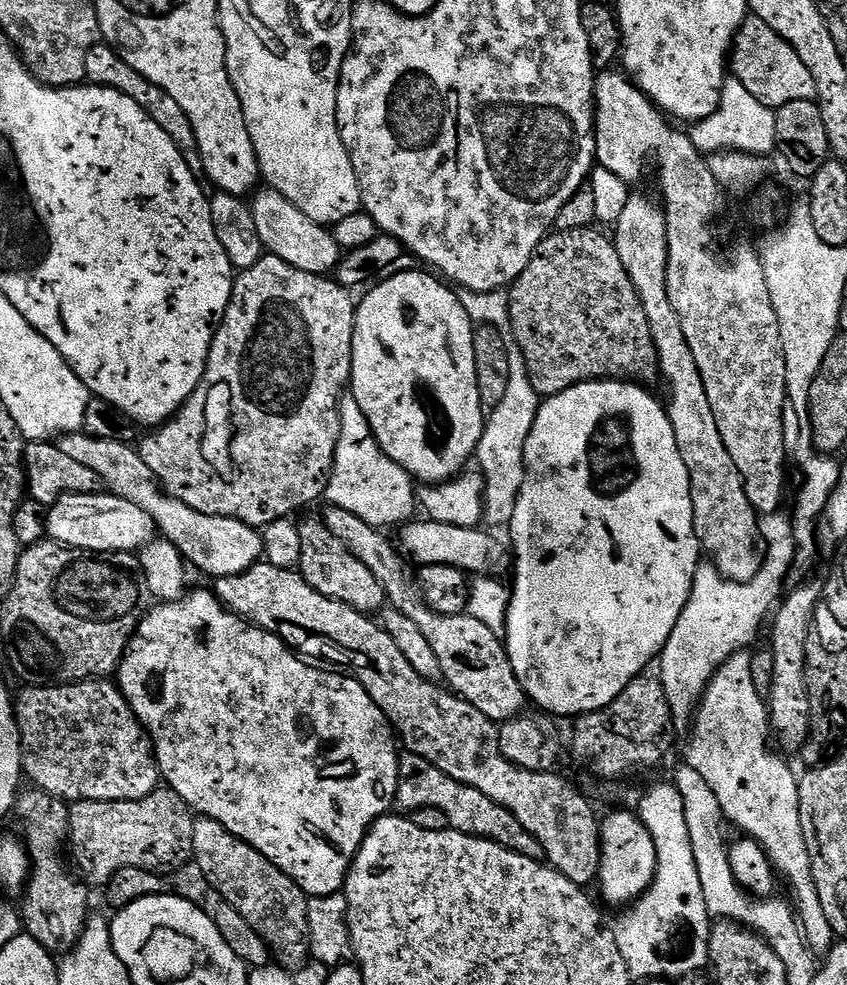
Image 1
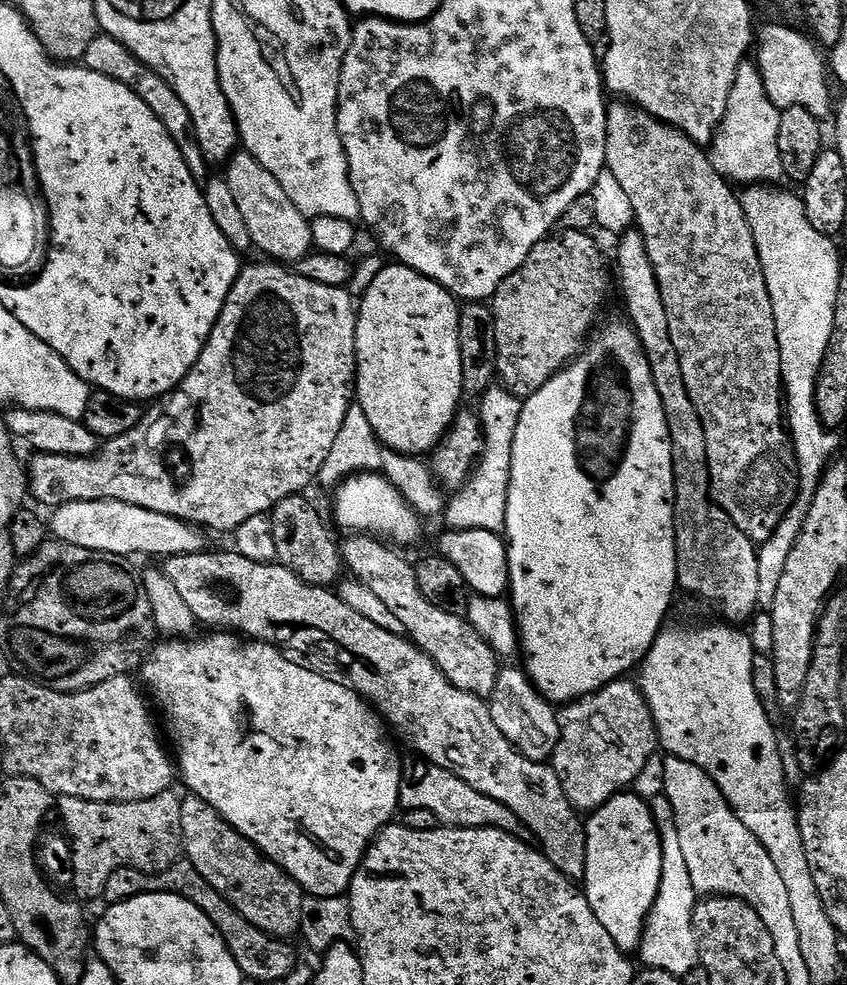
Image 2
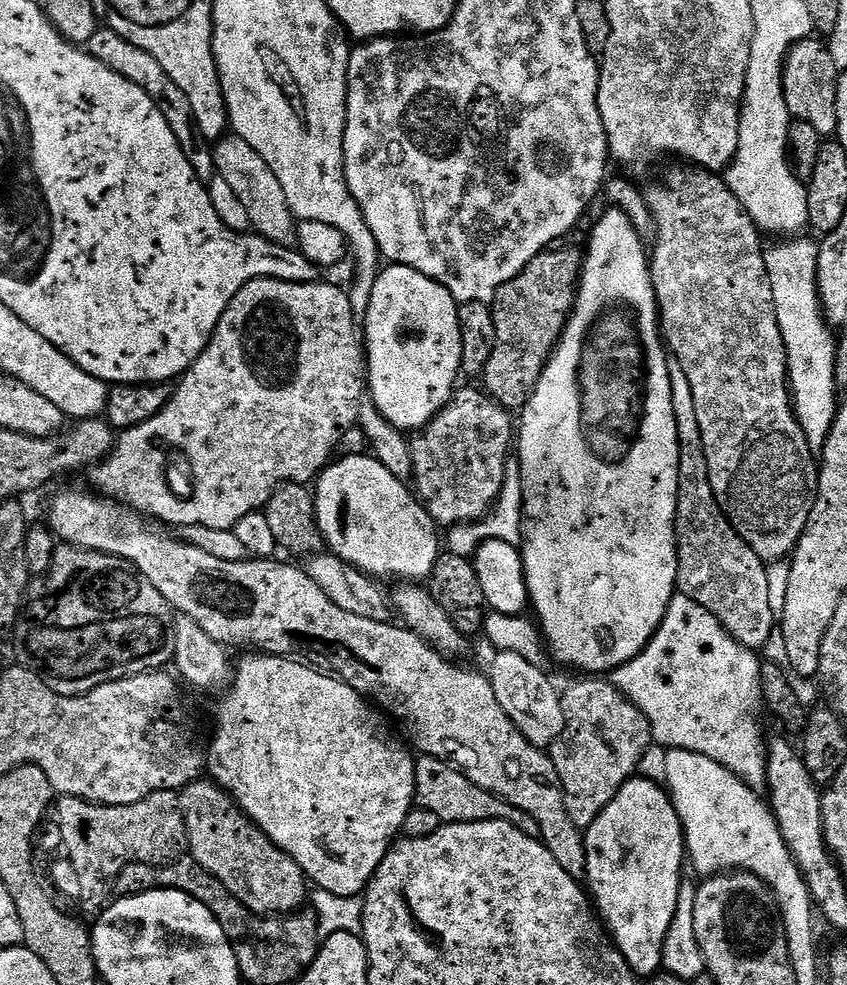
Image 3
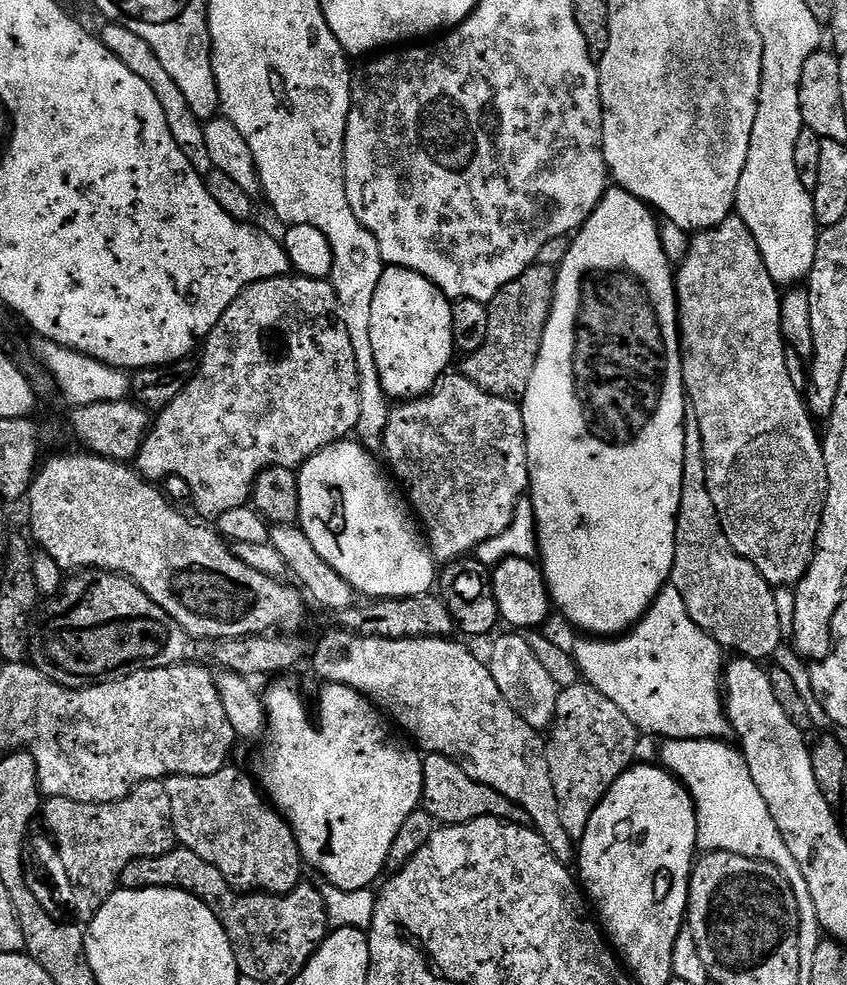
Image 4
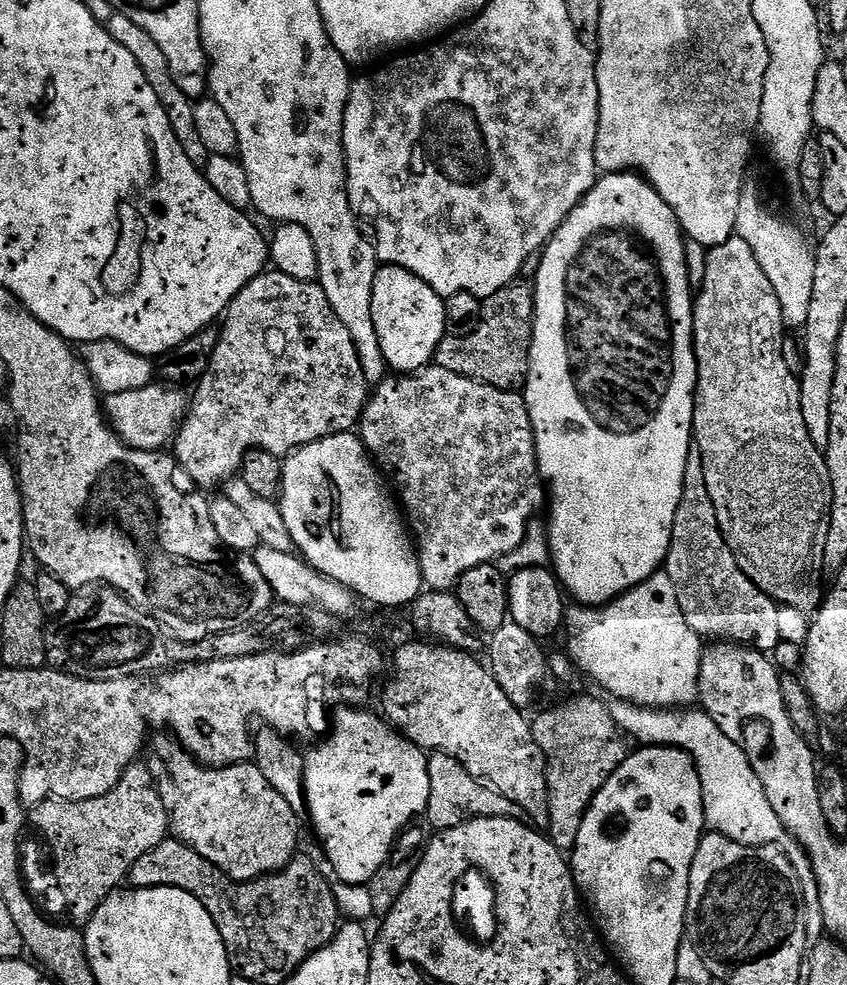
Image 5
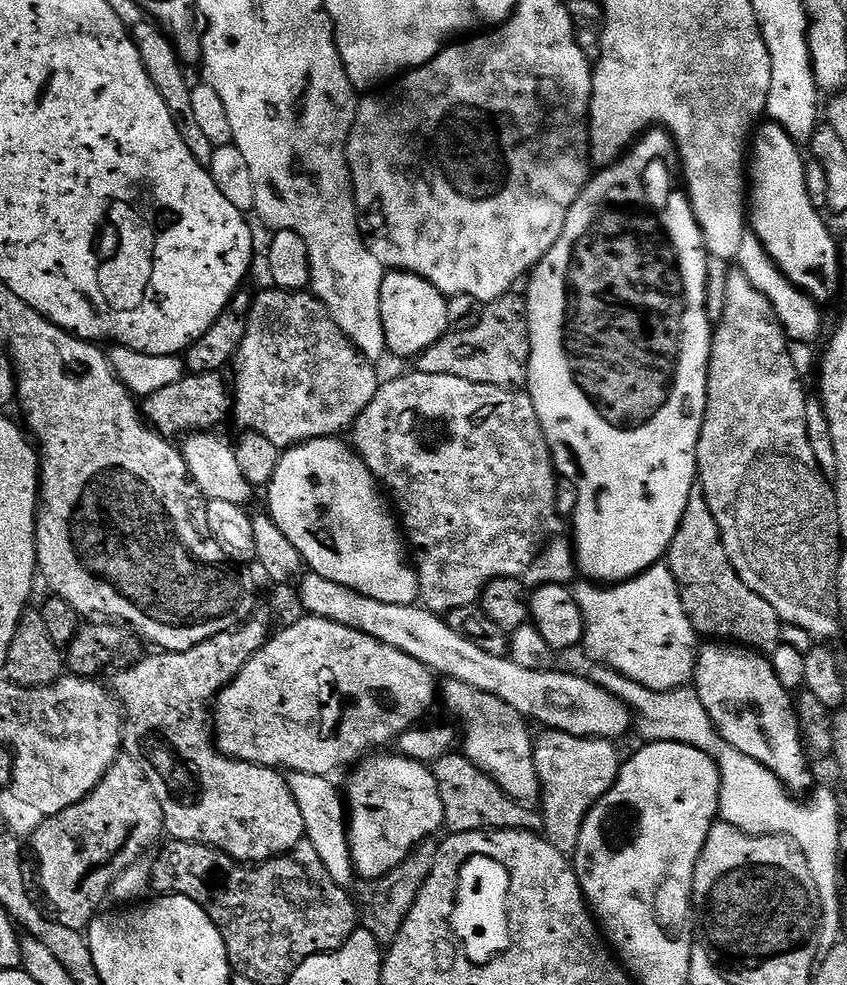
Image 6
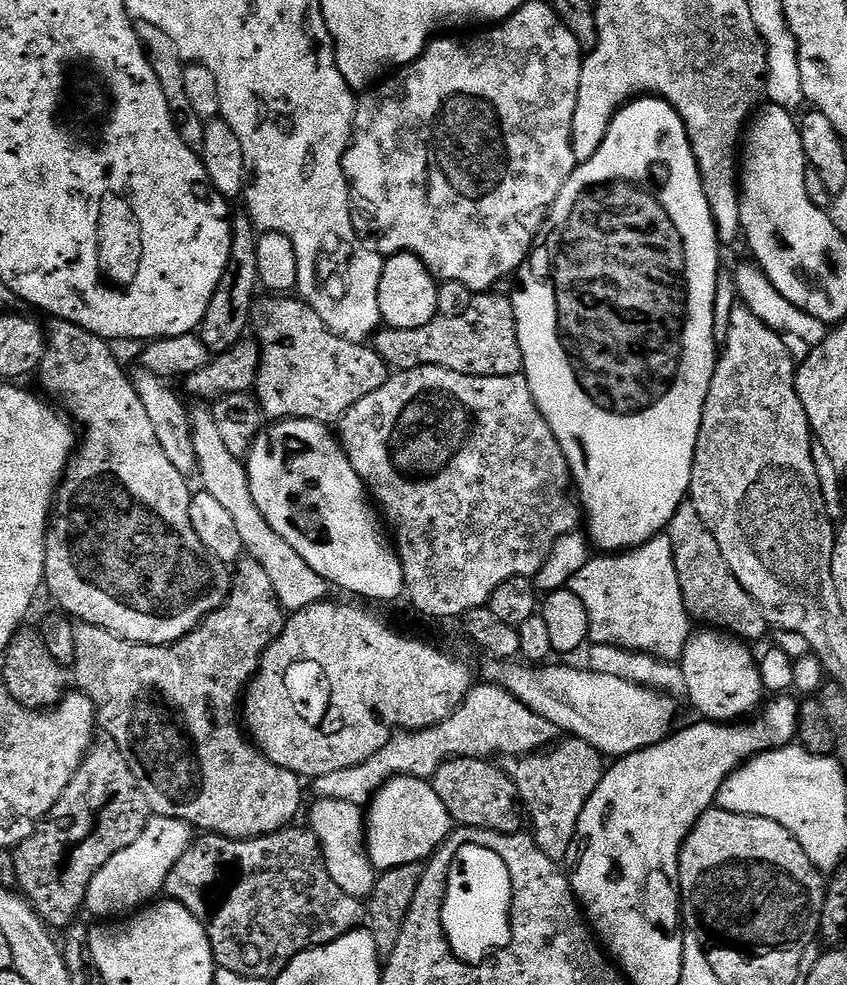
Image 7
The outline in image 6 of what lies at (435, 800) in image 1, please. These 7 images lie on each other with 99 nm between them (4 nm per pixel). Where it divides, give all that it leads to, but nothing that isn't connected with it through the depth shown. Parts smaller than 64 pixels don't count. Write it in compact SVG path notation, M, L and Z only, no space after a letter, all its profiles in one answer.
M452 750L448 755L437 758L431 770L442 800L444 823L452 832L513 828L515 832L539 833L543 829L543 815L535 807L507 796L498 782L478 770L478 766L474 766L474 762L470 762L459 751Z

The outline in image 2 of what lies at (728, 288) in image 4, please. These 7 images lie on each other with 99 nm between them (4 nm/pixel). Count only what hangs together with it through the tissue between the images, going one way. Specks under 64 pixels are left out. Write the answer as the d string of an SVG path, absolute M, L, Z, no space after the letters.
M612 102L608 104L608 137L606 138L606 170L613 180L622 185L634 205L636 215L635 227L644 235L646 248L662 290L662 302L666 306L666 322L670 322L670 339L674 341L674 350L682 362L682 374L686 378L686 388L706 430L708 461L712 475L712 495L714 503L726 510L726 514L757 545L764 545L775 534L777 526L787 516L795 504L799 490L799 470L796 465L795 446L789 429L786 427L786 405L782 378L782 358L779 352L778 330L775 329L774 309L771 306L770 292L767 290L766 278L763 277L762 264L754 235L747 224L746 215L740 205L737 189L712 165L711 155L701 145L694 143L687 134L671 128L661 120L656 120L643 108L631 102Z

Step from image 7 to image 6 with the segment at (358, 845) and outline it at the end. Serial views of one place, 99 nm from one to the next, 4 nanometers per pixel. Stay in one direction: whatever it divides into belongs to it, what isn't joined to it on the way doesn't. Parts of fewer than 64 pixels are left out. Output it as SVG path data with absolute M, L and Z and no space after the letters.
M301 772L291 773L287 777L288 789L302 814L306 839L314 846L314 850L318 850L318 858L322 858L322 866L326 866L330 878L334 878L336 884L348 886L354 880L354 865L351 849L348 847L346 812L341 795L339 798L330 781L328 776Z

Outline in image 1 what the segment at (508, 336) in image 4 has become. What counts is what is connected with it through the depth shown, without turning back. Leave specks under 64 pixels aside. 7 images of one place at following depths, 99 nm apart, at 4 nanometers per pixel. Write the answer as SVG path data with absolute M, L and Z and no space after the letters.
M572 228L569 232L556 232L545 236L532 260L522 270L522 274L507 289L508 297L508 328L514 339L515 347L520 349L526 362L526 370L534 390L541 396L557 396L576 384L585 384L587 380L631 380L645 386L652 386L660 376L660 363L654 346L654 338L650 334L650 322L646 322L646 310L642 310L642 302L638 298L638 290L634 290L634 282L630 282L630 274L626 274L626 266L622 266L622 258L618 258L618 250L611 239L608 240L600 232L592 228Z

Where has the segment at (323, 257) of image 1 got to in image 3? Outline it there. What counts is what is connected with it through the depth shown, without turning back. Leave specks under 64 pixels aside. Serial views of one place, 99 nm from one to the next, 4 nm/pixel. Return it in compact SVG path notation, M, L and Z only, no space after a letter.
M235 134L221 136L219 140L215 141L211 153L217 176L226 178L226 182L232 187L234 194L238 194L238 199L250 214L250 222L255 235L264 236L275 244L291 245L298 221L286 202L286 194L282 194L282 182L278 182L274 170L270 170L270 166L266 166L266 158L262 158L262 154L258 154L258 150L254 150L254 146L250 146L250 142L246 142L246 138Z

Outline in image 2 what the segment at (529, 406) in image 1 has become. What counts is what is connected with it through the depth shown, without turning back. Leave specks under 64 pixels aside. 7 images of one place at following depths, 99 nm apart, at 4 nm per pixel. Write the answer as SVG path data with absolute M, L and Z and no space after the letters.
M491 390L479 397L478 415L482 427L482 457L474 477L456 501L447 505L442 517L449 529L466 532L490 530L503 533L507 529L508 491L512 478L512 447L520 421L521 397L507 390Z

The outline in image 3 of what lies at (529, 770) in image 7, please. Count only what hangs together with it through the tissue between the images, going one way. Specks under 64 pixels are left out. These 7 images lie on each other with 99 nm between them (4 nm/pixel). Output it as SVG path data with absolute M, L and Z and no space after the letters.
M580 678L577 684L563 689L560 700L565 729L551 745L550 755L562 782L566 814L570 814L574 826L587 830L620 787L637 775L636 767L654 744L651 724L636 705L604 678Z

